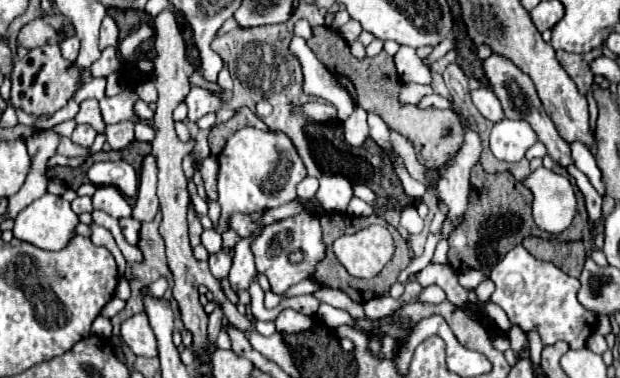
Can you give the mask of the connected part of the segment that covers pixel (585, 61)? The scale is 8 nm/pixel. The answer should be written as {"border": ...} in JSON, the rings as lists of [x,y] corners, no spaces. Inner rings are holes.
{"border":[[[593,49],[585,55],[577,55],[577,53],[567,53],[567,51],[557,51],[557,61],[559,65],[567,71],[567,75],[575,81],[577,89],[587,95],[591,91],[591,85],[593,85],[593,73],[589,69],[591,61],[601,57],[603,51],[601,49]]]}

